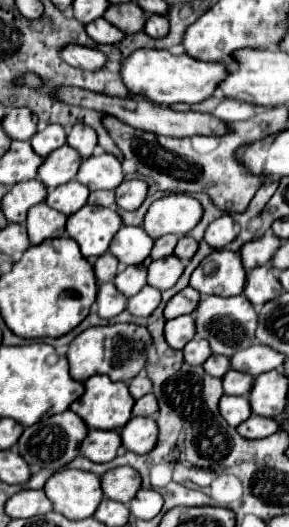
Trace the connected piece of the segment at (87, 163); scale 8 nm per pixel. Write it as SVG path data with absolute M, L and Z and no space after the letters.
M101 153L85 159L77 173L77 181L87 185L89 191L117 189L123 183L123 179L125 173L121 169L121 161L109 153Z

